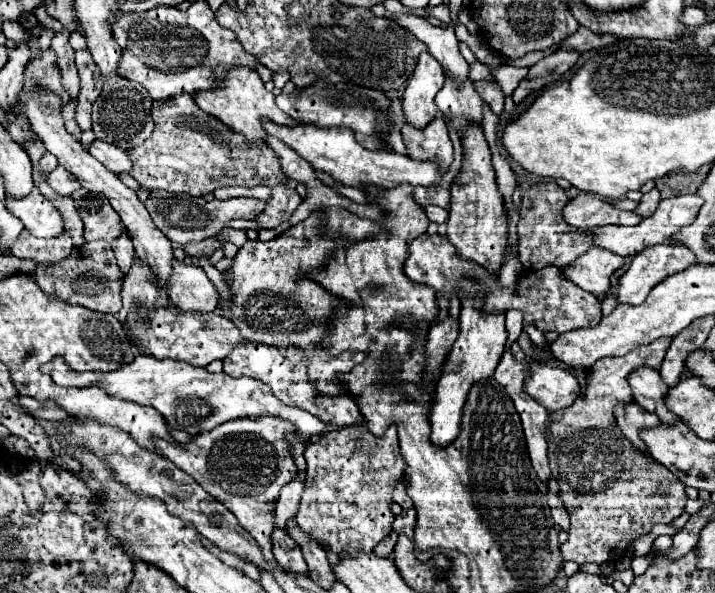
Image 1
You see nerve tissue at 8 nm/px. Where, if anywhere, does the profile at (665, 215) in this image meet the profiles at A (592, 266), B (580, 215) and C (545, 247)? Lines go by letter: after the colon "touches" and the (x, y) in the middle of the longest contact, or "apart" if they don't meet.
A: touches (609, 250)
B: touches (615, 225)
C: touches (591, 235)

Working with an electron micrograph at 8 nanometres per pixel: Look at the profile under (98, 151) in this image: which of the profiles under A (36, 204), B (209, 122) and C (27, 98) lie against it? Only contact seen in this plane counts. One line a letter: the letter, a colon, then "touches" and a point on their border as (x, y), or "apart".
A: apart
B: touches (131, 161)
C: touches (100, 161)

